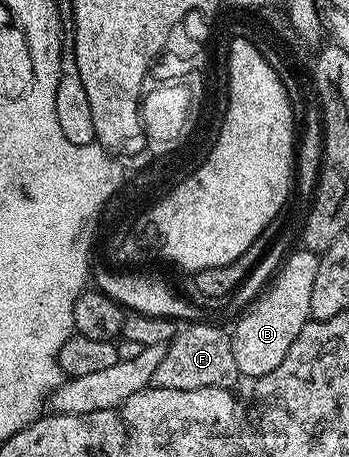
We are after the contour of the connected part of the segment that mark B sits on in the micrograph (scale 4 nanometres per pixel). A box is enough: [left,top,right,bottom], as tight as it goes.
[233,247,320,379]

